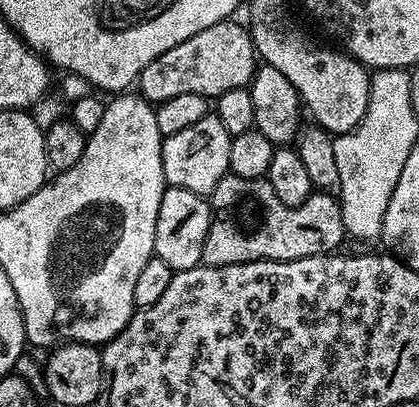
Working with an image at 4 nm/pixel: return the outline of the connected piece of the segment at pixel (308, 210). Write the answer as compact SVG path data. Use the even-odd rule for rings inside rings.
M228 173L219 179L216 187L210 193L210 206L212 208L212 224L206 233L204 247L200 250L200 257L205 267L225 267L226 265L238 265L250 263L259 259L270 261L294 261L302 257L314 257L331 252L332 247L340 238L345 238L344 226L340 224L340 210L337 202L326 196L329 194L309 194L307 199L298 205L285 207L283 203L275 201L260 203L260 199L254 192L248 191L249 180L240 179L237 175Z

